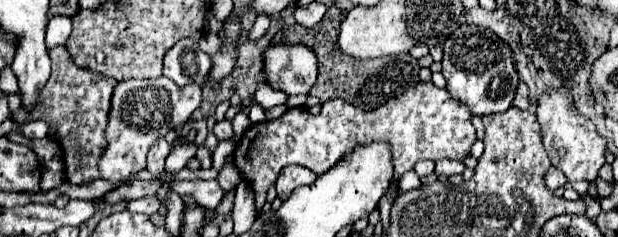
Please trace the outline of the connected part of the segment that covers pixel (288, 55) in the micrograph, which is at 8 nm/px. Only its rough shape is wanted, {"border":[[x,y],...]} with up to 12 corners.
{"border":[[302,44],[270,46],[264,74],[276,90],[308,94],[316,56]]}

